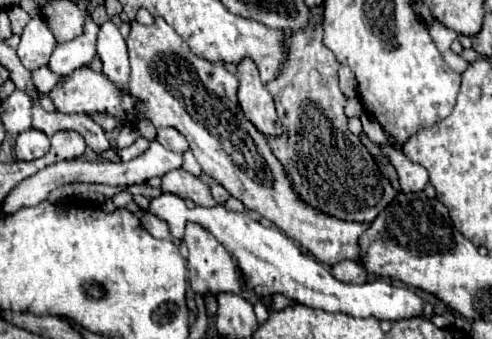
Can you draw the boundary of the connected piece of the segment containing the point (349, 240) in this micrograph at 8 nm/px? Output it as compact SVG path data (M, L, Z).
M156 18L152 26L130 26L126 44L132 66L130 92L142 100L138 108L142 116L150 118L156 128L176 128L188 140L192 154L208 176L222 184L234 198L242 200L248 210L256 210L274 222L322 264L334 266L342 260L362 262L360 236L370 224L336 220L296 196L292 180L288 180L272 148L268 148L266 136L240 110L236 98L238 80L224 64L212 64L196 56L164 18Z

